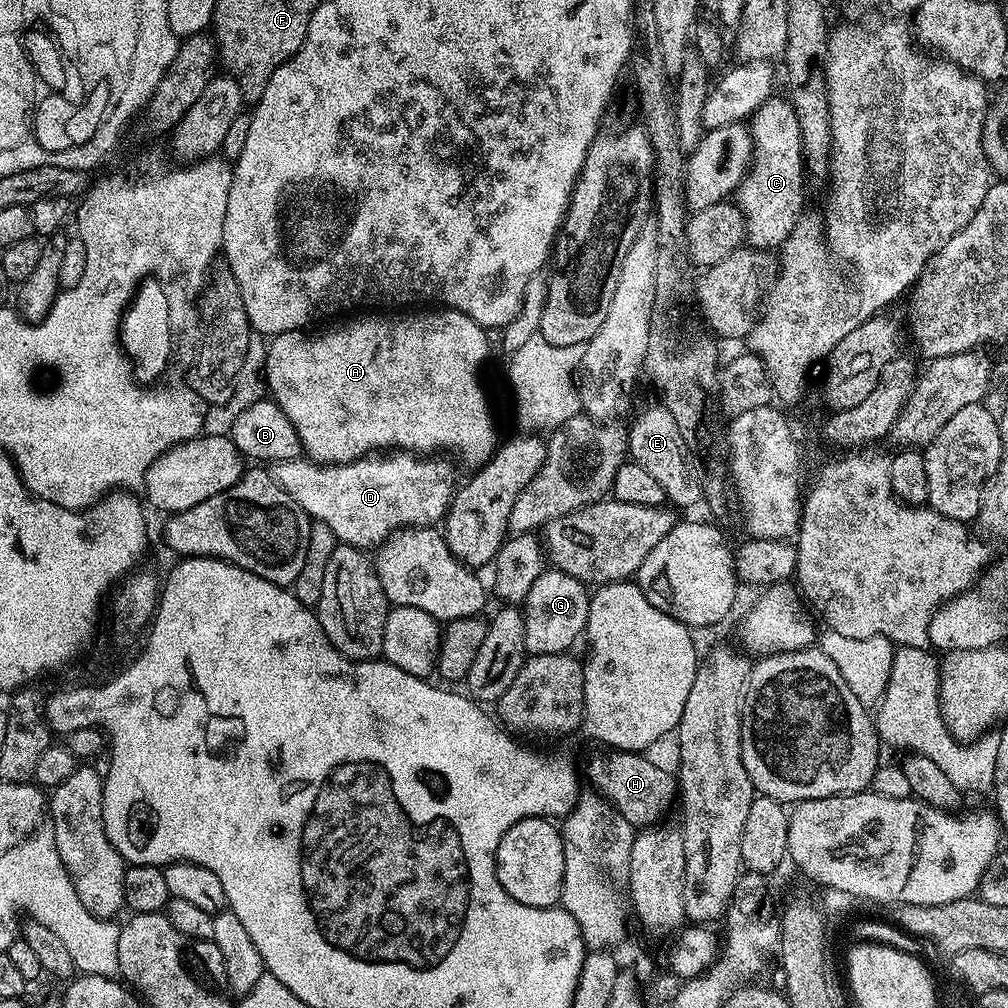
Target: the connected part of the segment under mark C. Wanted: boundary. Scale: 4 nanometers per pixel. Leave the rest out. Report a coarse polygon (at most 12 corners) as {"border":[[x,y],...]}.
{"border":[[791,99],[750,117],[752,167],[734,193],[751,247],[779,249],[804,212]]}

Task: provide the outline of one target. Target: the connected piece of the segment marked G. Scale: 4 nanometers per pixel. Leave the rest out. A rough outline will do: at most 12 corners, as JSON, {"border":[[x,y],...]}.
{"border":[[549,567],[522,611],[528,654],[585,635],[590,592]]}

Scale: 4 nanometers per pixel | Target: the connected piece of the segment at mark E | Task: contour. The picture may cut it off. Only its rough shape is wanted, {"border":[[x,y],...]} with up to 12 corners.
{"border":[[670,410],[637,414],[628,451],[662,485],[692,508],[705,477]]}

